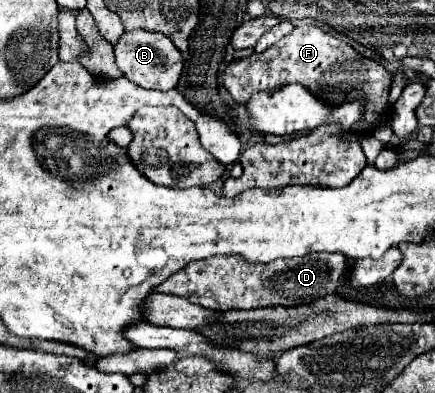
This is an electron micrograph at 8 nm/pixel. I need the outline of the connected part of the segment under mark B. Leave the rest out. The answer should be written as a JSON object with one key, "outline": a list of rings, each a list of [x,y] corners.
{"outline":[[[134,29],[130,33],[124,33],[120,41],[114,47],[116,53],[116,63],[122,69],[124,77],[128,77],[132,83],[144,87],[144,89],[158,89],[158,91],[168,91],[176,87],[184,59],[176,45],[164,35],[164,33],[150,33],[144,29]]]}

